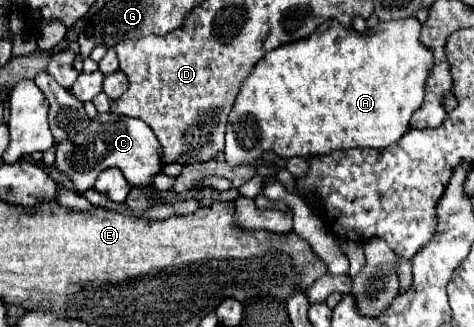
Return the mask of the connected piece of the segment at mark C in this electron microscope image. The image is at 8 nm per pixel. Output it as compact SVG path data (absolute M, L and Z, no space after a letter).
M98 113L96 119L90 123L90 127L70 139L56 141L56 161L54 167L64 173L78 195L86 193L86 183L90 183L90 177L100 175L100 167L118 167L124 177L132 183L132 187L152 187L150 179L162 171L160 165L160 143L156 141L156 135L152 129L140 121L130 117L116 117L114 113Z

